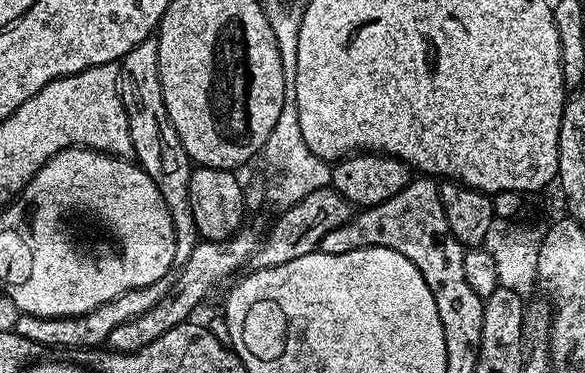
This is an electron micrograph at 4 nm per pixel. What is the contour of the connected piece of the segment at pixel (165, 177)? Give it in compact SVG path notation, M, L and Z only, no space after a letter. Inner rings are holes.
M153 37L134 45L130 53L119 60L120 96L126 109L126 121L130 121L130 141L134 145L135 162L158 185L162 201L170 213L176 238L176 256L173 268L179 269L190 261L194 245L198 241L194 213L190 209L190 177L194 170L192 158L182 149L182 141L166 113L166 101L162 97L162 81L158 69L158 38Z

